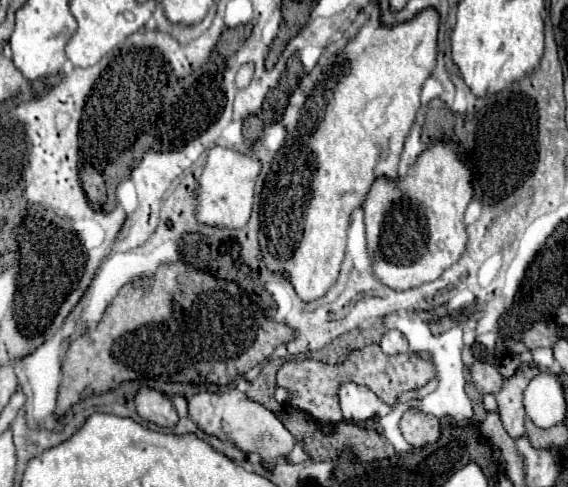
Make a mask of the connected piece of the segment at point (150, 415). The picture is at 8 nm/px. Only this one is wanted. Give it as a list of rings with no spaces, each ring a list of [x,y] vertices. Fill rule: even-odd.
[[[140,388],[134,402],[136,402],[136,410],[138,410],[140,418],[144,418],[146,422],[152,422],[156,426],[172,428],[180,420],[170,398],[166,398],[164,394],[160,394],[156,390]]]

